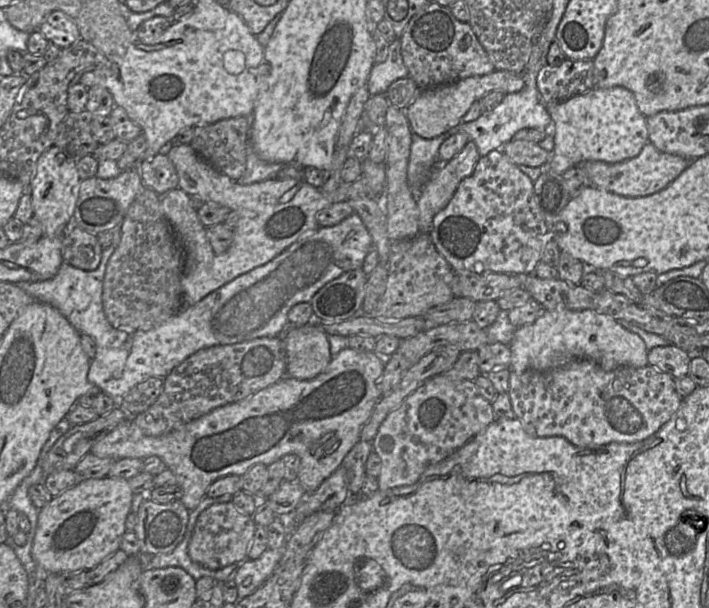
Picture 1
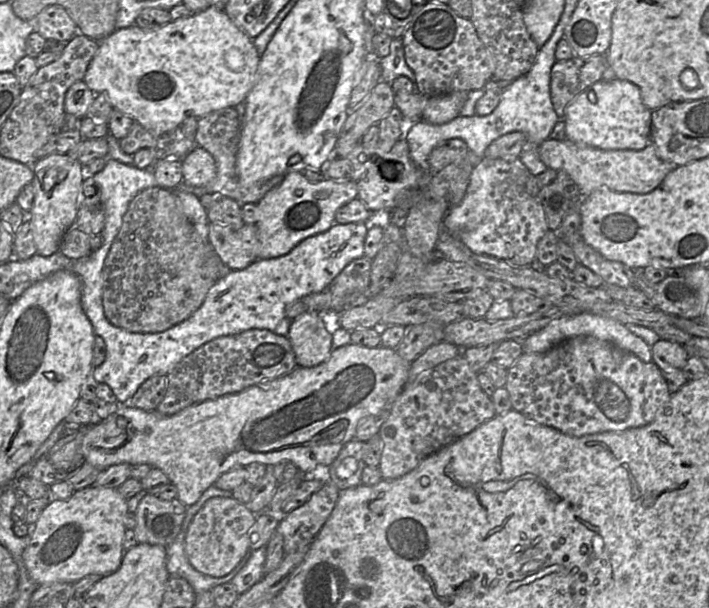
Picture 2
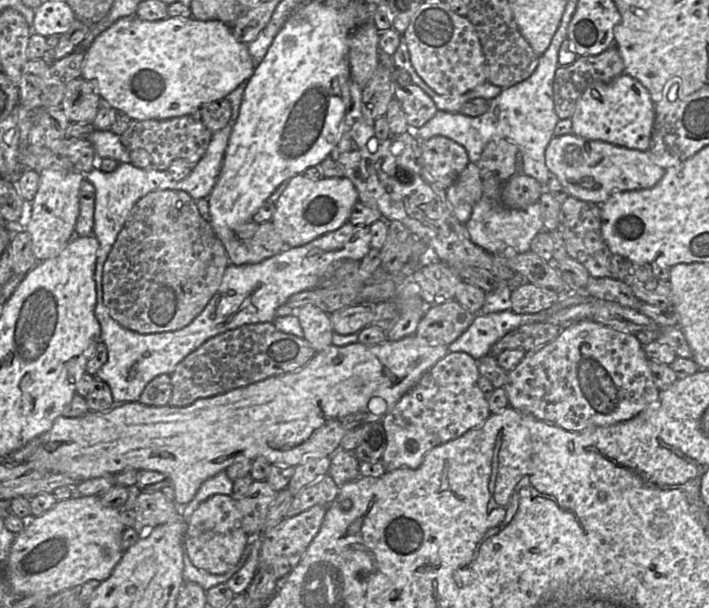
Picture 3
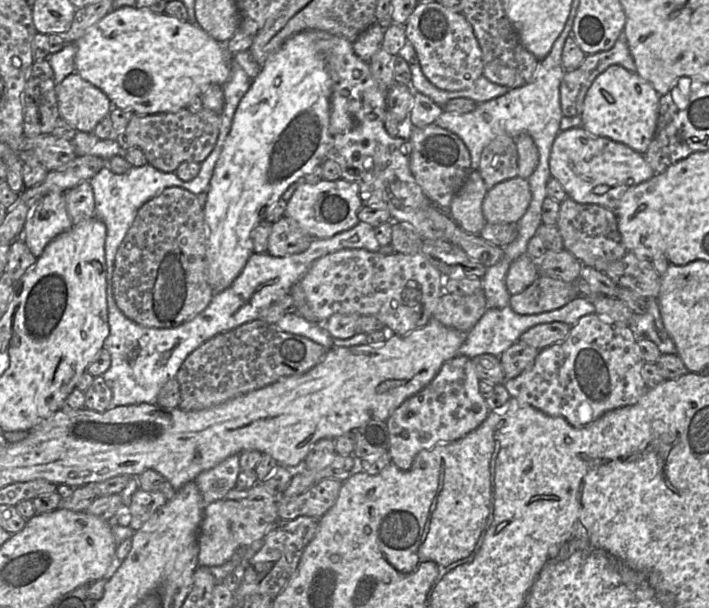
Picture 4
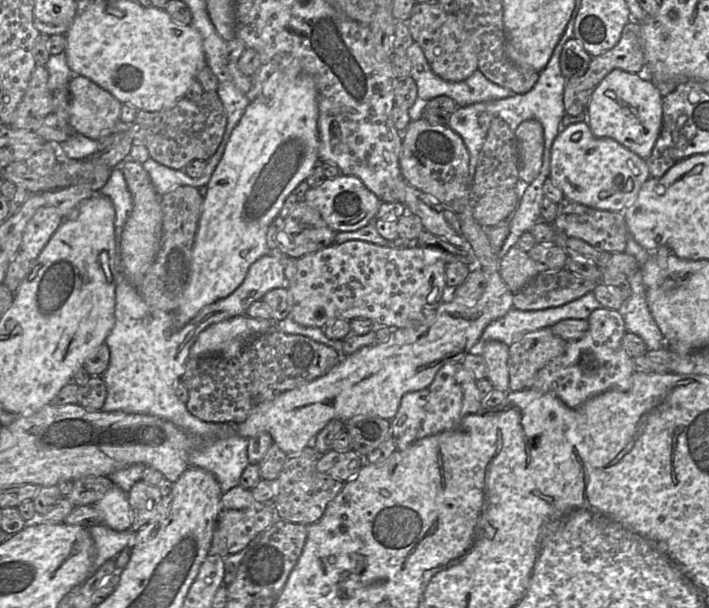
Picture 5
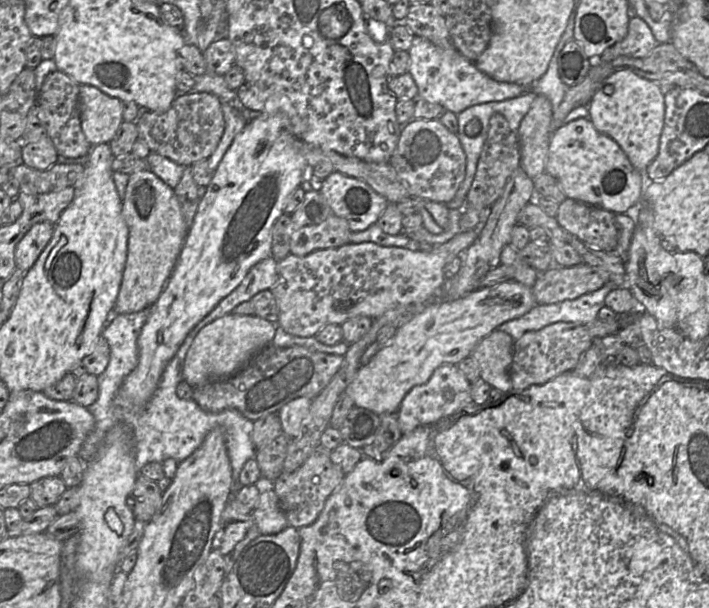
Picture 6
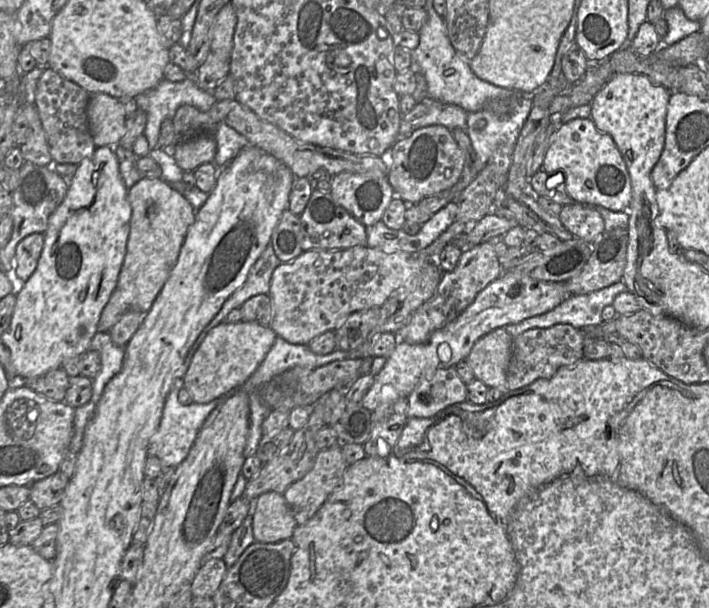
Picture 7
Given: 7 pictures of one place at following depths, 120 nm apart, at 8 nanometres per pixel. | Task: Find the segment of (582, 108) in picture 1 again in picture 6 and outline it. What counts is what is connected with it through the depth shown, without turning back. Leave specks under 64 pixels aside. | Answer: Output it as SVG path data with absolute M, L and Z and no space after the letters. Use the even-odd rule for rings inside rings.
M630 69L613 72L589 102L588 118L599 132L619 144L632 166L642 174L645 184L653 181L649 179L646 169L659 152L665 118L665 95L656 83Z

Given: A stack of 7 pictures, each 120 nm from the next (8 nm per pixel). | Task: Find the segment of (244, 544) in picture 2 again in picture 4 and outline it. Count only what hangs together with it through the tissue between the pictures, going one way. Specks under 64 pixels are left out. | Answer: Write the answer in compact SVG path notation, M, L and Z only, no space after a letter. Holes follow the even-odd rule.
M224 500L214 501L204 507L198 533L200 566L222 566L240 548L228 520L221 513Z

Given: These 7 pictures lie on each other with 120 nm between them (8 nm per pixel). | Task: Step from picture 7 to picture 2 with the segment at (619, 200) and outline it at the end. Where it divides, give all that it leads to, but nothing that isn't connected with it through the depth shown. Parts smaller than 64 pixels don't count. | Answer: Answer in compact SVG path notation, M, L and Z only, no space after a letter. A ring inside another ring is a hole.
M547 139L539 146L538 154L547 168L567 172L577 183L583 197L601 186L621 193L647 194L678 167L662 160L651 143L642 150L601 150L569 140Z

